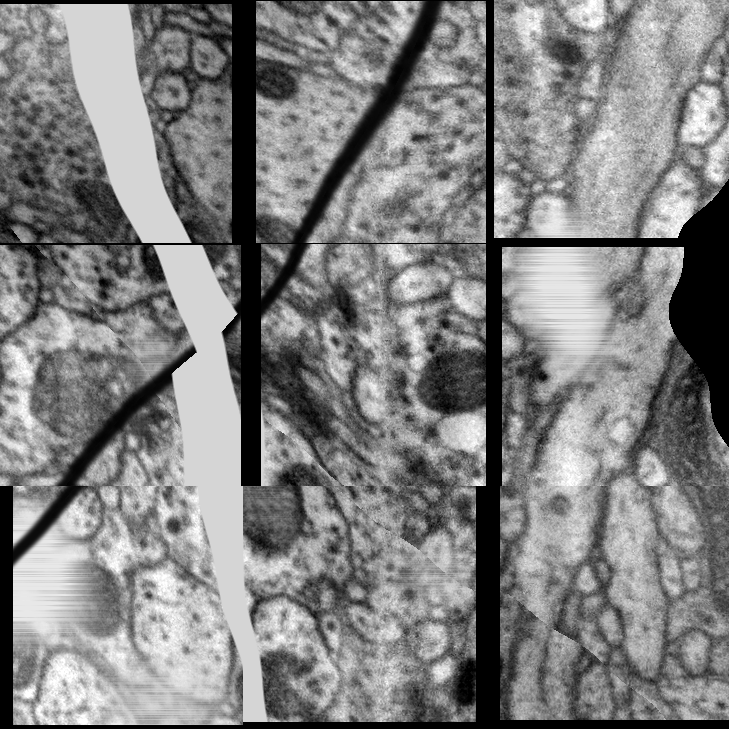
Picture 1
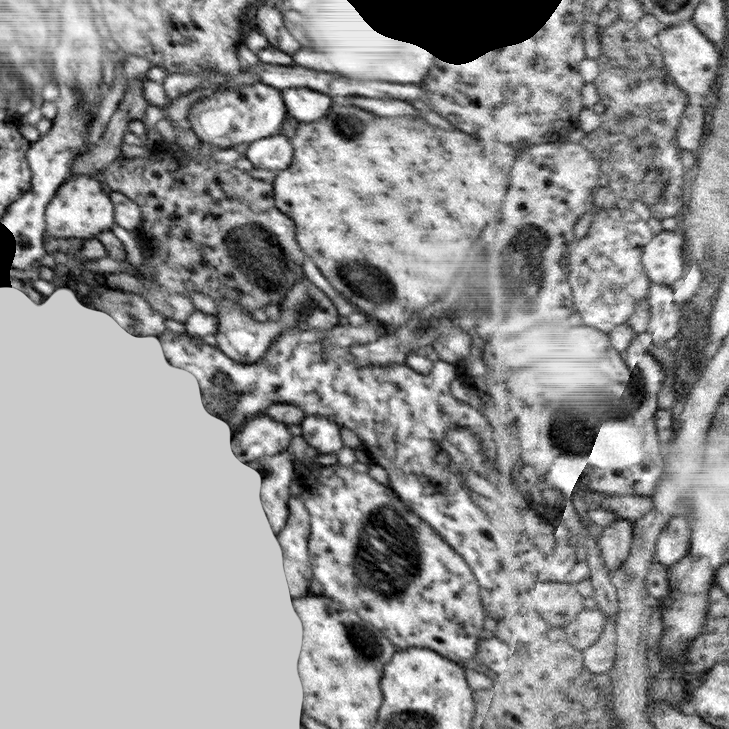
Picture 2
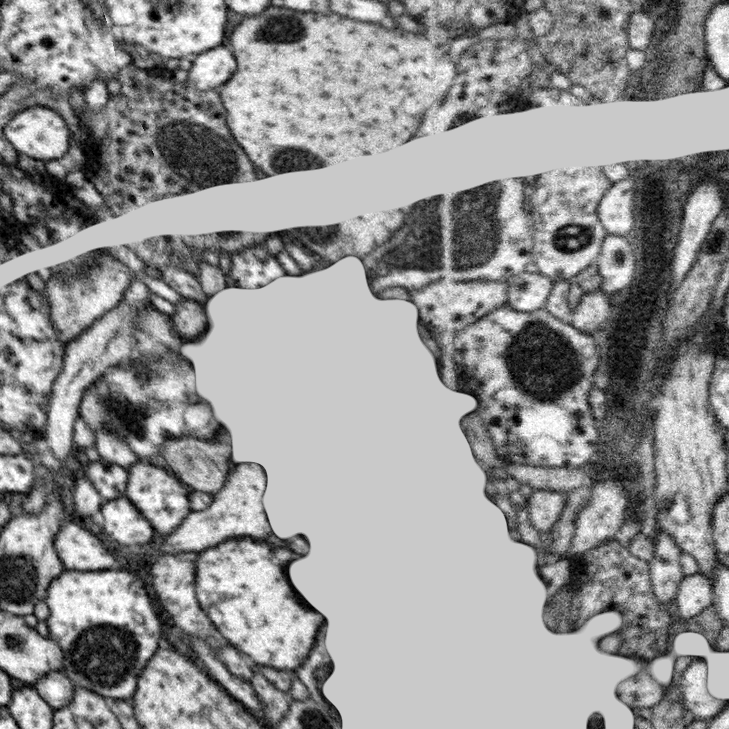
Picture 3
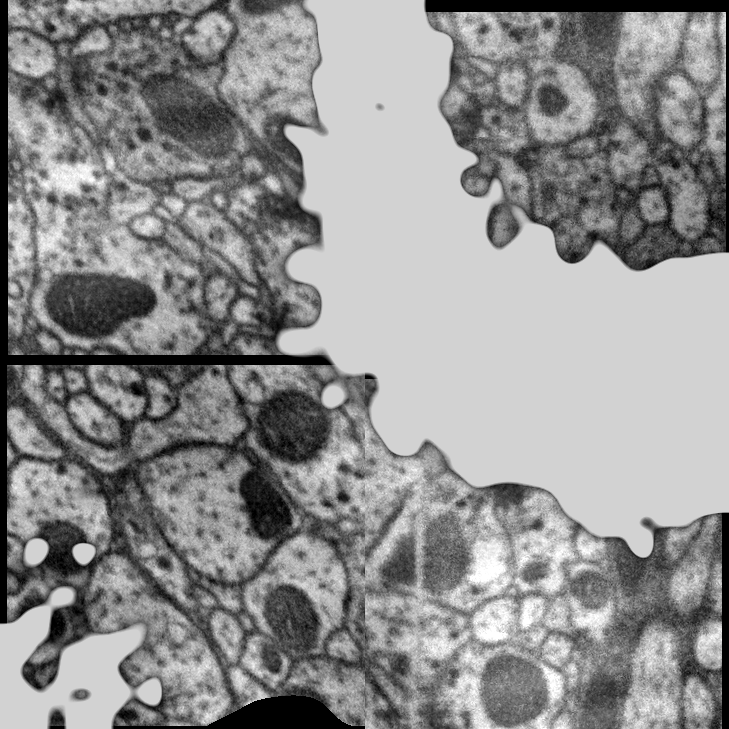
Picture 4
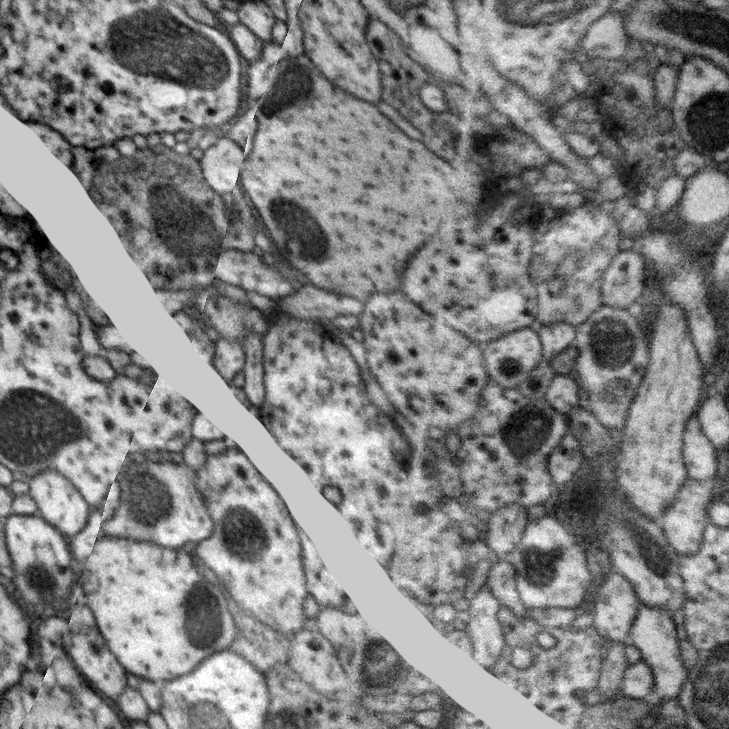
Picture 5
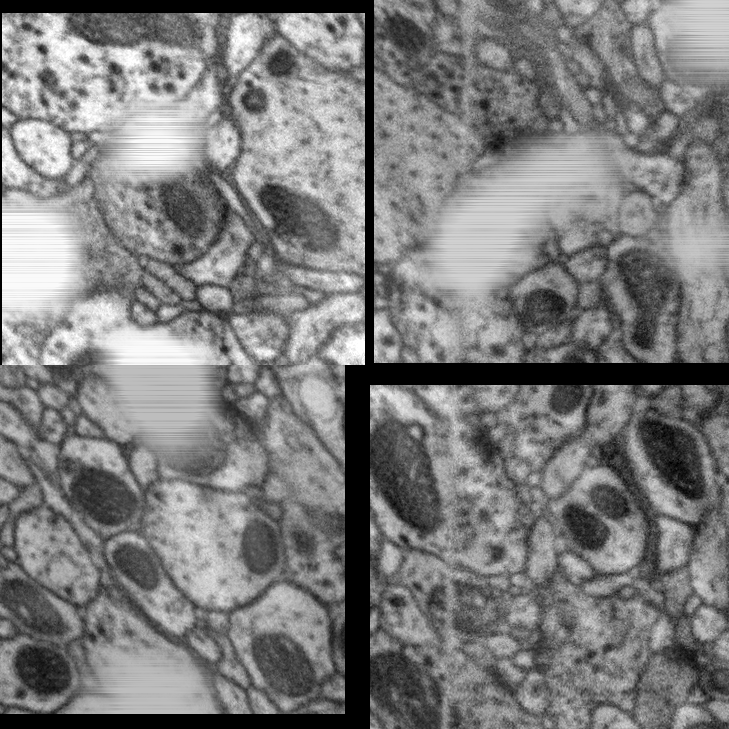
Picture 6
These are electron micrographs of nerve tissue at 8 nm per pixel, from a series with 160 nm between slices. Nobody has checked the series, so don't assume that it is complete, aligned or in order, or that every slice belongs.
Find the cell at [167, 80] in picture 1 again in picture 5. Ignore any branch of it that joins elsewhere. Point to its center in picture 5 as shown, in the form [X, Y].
[222, 165]

